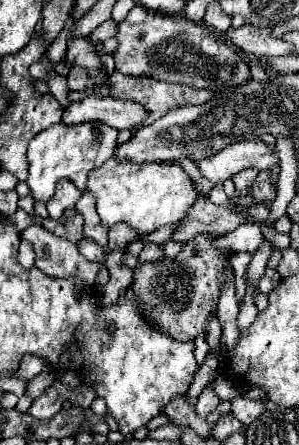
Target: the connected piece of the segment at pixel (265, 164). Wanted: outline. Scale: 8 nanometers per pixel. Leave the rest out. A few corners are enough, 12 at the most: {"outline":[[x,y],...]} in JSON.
{"outline":[[262,140],[234,142],[200,160],[214,184],[244,168],[270,170],[278,152]]}

